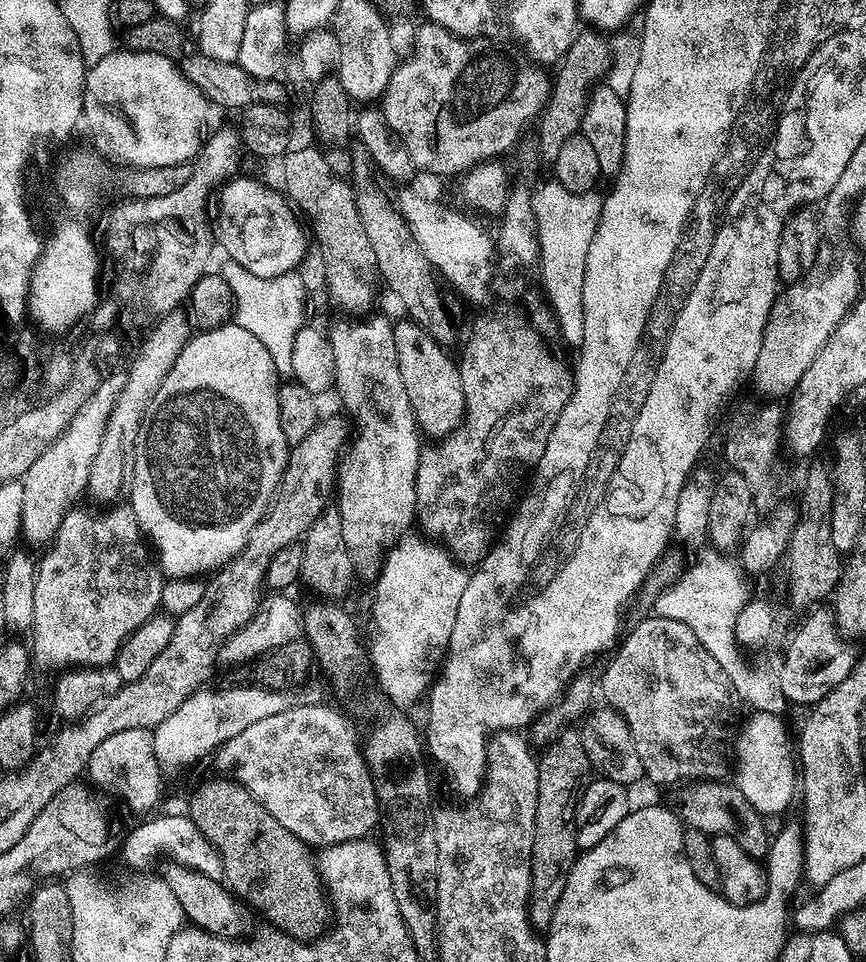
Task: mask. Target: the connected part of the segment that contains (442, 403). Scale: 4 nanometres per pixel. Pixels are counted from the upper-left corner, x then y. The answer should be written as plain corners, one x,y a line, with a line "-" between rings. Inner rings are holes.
409,318
396,320
392,334
394,350
398,356
398,370
402,374
402,386
406,386
406,398
410,398
417,429
421,433
443,438
464,417
464,395
457,361
448,357
449,349
439,344
421,325

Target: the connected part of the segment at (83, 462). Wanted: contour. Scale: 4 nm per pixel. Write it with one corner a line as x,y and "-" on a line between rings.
117,370
108,376
91,394
85,405
78,410
69,426
56,441
34,461
23,476
24,488
21,518
21,539
32,546
45,547
55,539
65,514
77,503
78,496
84,496
88,487
88,468
98,450
104,421
123,388
125,373

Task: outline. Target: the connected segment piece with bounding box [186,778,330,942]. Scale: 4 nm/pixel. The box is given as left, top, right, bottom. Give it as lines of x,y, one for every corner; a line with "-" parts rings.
235,778
208,780
198,785
188,800
186,812
219,852
224,867
223,883
241,901
244,899
250,907
257,908
273,923
271,925
275,929
284,931
288,936
310,942
325,933
330,920
330,908
313,853
312,856
308,853
311,852
309,845
294,838
294,834
290,834
286,826
281,826
274,819
274,814
267,812
239,781

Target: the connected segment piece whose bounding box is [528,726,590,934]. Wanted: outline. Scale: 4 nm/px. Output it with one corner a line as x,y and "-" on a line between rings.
569,726
556,735
538,756
538,806
534,810
534,846
530,850
530,878
532,894
528,901
528,921
537,933
547,933
554,906
564,889
564,878
572,869
578,855
576,846
576,809
580,806
580,795
586,787
584,775
590,772
586,746
582,746
582,738
575,727

